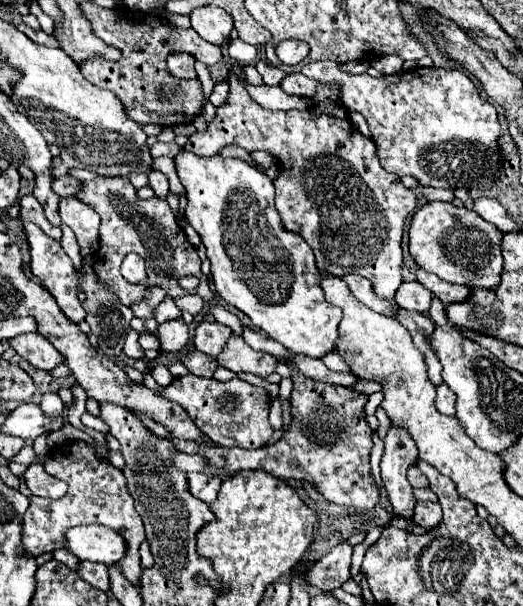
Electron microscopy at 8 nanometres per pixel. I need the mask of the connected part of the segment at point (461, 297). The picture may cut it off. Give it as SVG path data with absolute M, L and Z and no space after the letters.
M416 270L416 278L422 286L426 286L434 296L438 296L444 304L452 304L452 302L464 302L470 298L470 288L468 286L460 286L460 284L450 284L450 282L442 282L438 276L428 274L424 270Z

